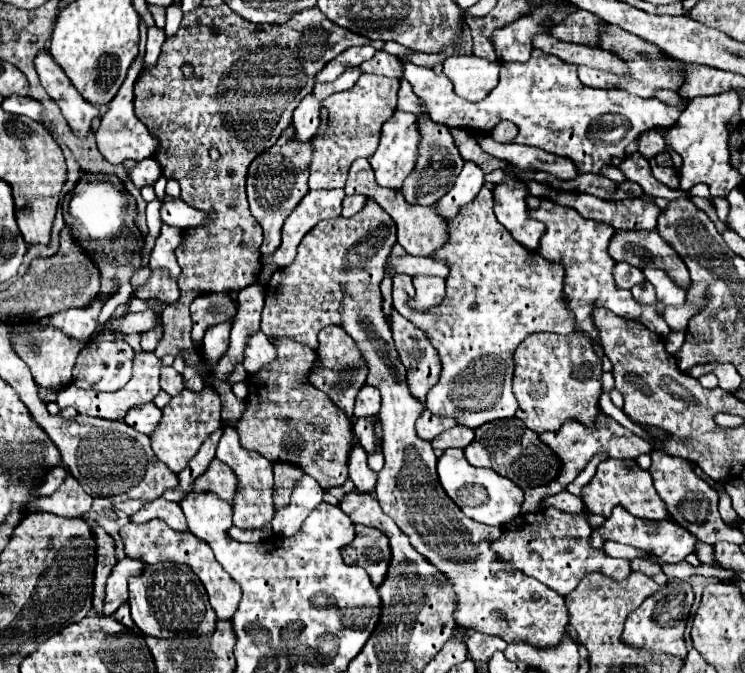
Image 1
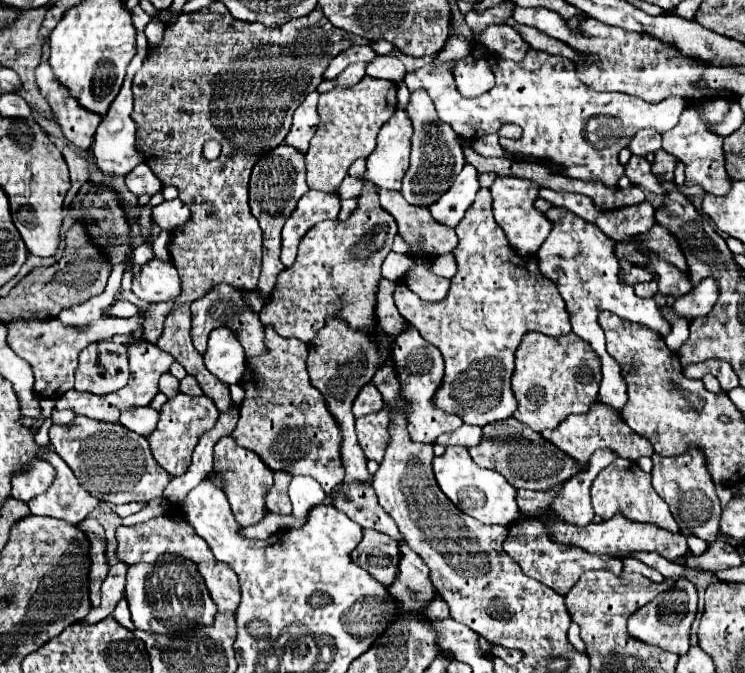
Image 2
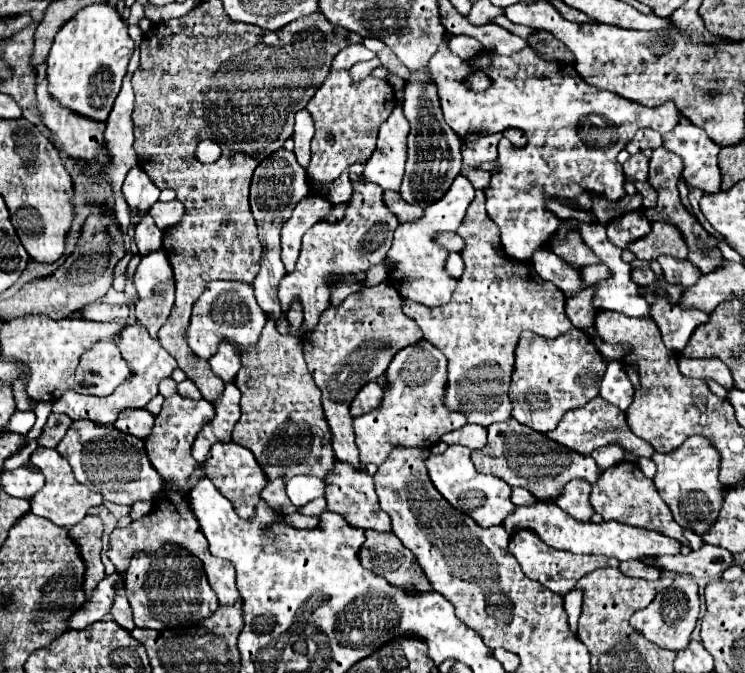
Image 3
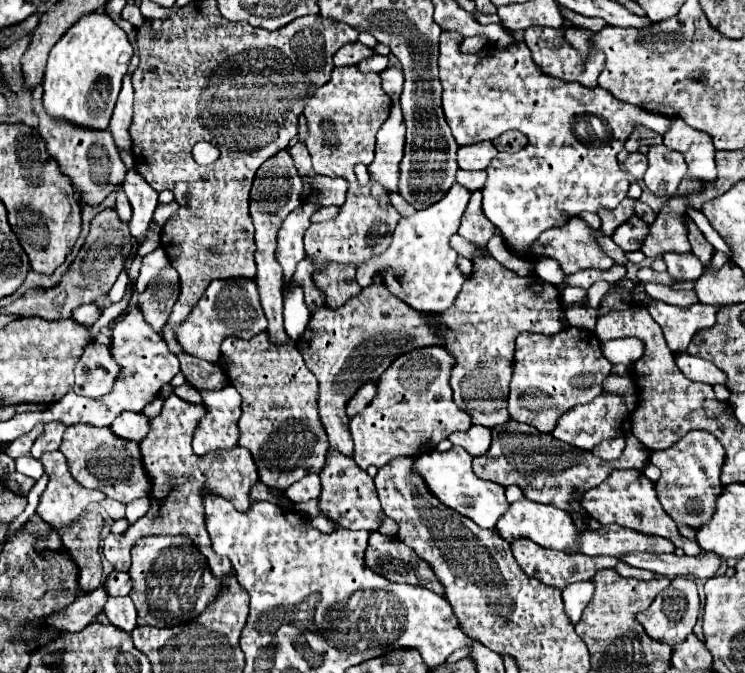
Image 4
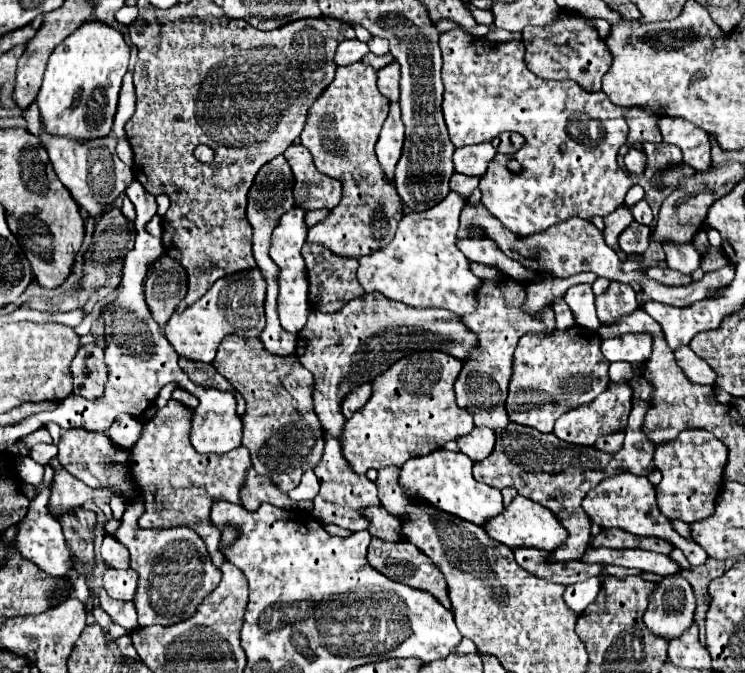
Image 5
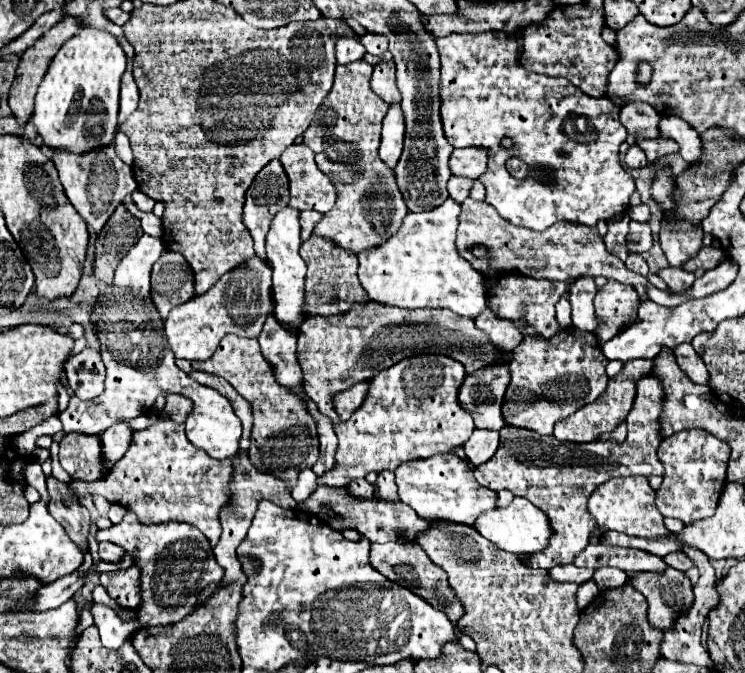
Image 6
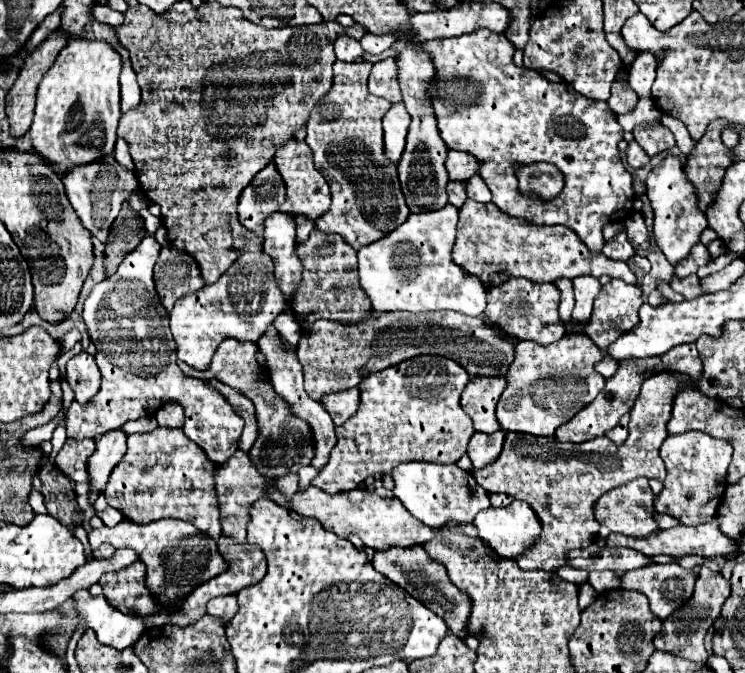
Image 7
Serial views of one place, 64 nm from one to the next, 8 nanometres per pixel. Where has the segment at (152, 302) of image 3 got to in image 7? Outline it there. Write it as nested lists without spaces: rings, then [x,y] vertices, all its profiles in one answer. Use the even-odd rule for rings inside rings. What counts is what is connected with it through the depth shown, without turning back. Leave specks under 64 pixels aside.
[[[164,246],[160,252],[160,258],[154,266],[154,284],[166,288],[164,294],[160,294],[160,302],[168,312],[182,296],[202,288],[200,272],[192,256],[172,246]]]

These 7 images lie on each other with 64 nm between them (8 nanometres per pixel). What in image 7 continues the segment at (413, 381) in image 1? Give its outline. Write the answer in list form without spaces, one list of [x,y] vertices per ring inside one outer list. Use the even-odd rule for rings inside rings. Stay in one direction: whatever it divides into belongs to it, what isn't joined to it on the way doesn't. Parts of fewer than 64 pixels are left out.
[[[416,356],[390,366],[384,372],[376,372],[368,376],[368,380],[362,380],[358,384],[362,392],[358,412],[342,426],[336,426],[338,444],[334,446],[326,468],[316,476],[316,480],[312,480],[312,486],[328,492],[342,492],[356,488],[368,476],[388,474],[402,462],[458,462],[466,452],[470,436],[474,434],[472,420],[460,406],[460,394],[468,380],[468,372],[464,372],[458,362],[442,356]]]

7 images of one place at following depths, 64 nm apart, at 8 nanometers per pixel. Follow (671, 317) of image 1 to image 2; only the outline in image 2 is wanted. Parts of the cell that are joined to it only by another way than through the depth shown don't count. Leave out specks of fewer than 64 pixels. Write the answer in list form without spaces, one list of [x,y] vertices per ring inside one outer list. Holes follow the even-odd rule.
[[[706,278],[696,288],[692,288],[688,296],[682,296],[680,300],[676,300],[672,308],[676,313],[692,320],[708,314],[716,304],[716,296],[718,296],[716,282],[712,278]]]

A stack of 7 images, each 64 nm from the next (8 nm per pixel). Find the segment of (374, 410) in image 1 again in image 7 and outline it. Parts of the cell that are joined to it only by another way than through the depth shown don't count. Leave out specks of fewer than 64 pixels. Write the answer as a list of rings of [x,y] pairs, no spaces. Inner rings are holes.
[[[350,388],[350,390],[342,390],[342,392],[334,392],[334,394],[324,396],[322,406],[328,410],[334,424],[340,426],[350,416],[356,414],[358,404],[360,404],[360,388]]]

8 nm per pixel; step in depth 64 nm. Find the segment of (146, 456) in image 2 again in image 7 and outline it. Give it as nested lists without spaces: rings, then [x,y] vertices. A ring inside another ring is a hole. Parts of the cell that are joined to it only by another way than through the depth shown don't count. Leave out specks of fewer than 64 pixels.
[[[68,438],[62,446],[62,450],[56,456],[56,466],[74,482],[90,482],[88,474],[88,458],[92,456],[96,448],[96,442],[90,438],[84,440],[72,440]]]

